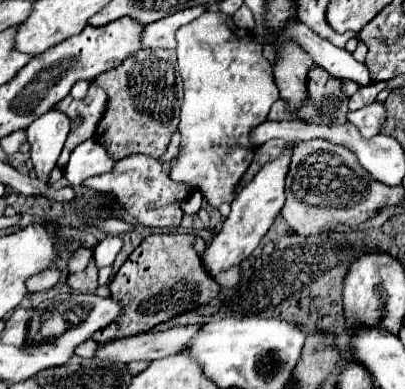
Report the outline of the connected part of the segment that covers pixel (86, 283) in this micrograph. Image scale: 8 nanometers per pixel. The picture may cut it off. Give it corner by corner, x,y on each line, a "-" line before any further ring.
90,262
86,270
78,274
68,274
66,280
68,280
68,286
76,292
94,292
98,288
98,270
94,262

